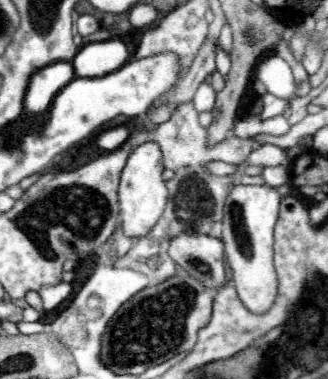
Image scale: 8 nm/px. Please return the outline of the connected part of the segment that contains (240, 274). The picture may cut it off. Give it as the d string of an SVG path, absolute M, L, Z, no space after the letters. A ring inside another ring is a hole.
M236 184L226 196L224 206L224 234L226 258L232 268L232 286L240 300L256 314L266 312L278 296L279 279L274 265L272 244L276 239L280 194L270 186L242 186ZM275 224L275 228L274 228Z

